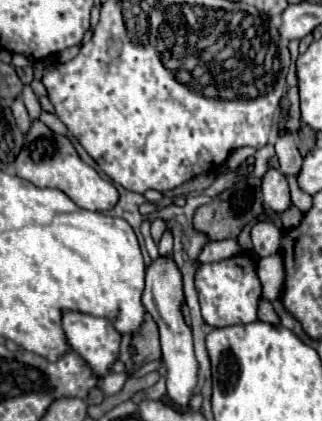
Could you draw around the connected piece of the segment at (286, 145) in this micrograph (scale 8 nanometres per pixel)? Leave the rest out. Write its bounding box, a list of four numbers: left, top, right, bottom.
[274,134,302,176]

